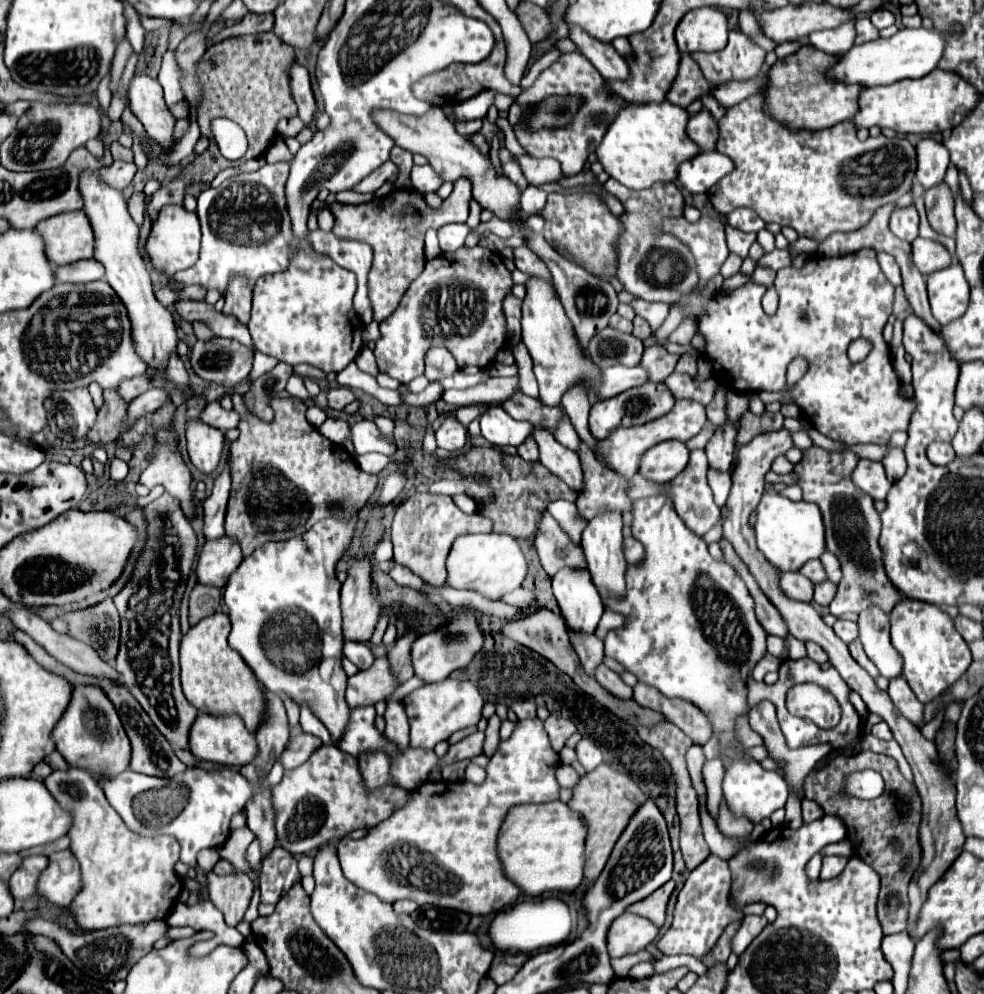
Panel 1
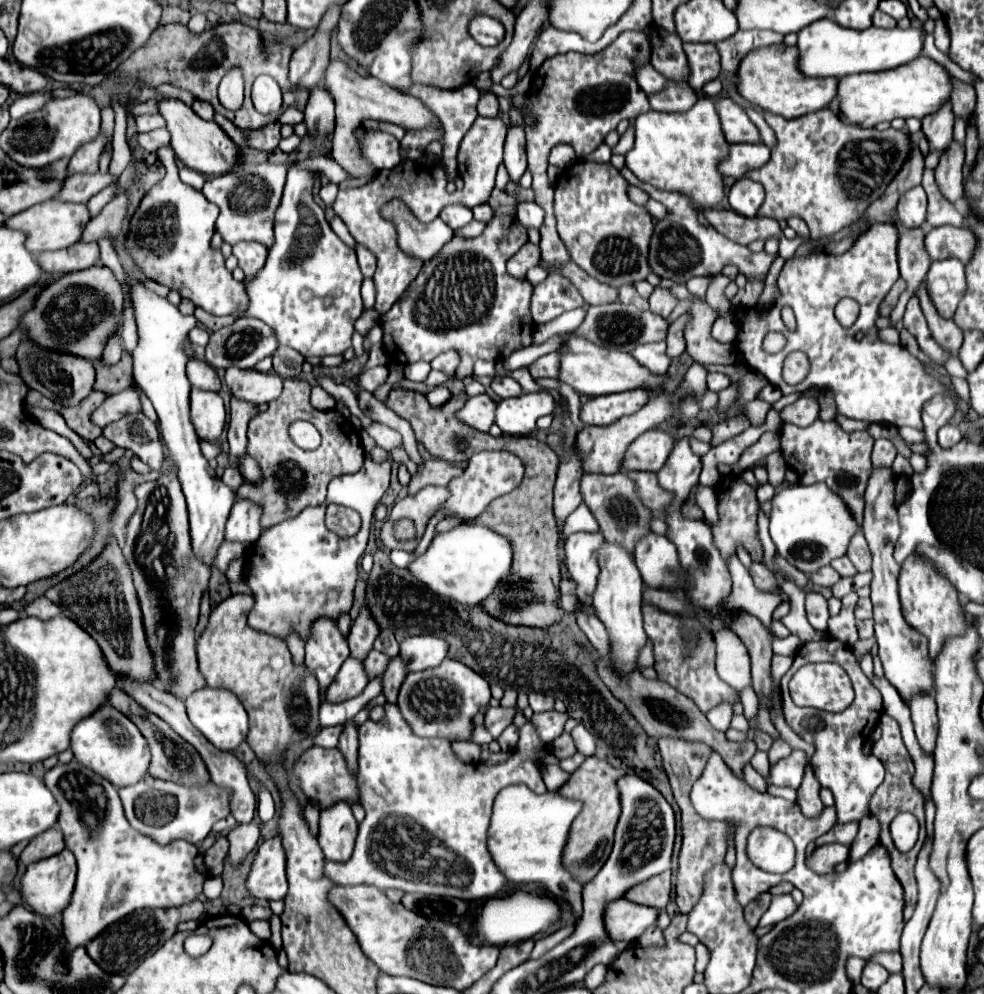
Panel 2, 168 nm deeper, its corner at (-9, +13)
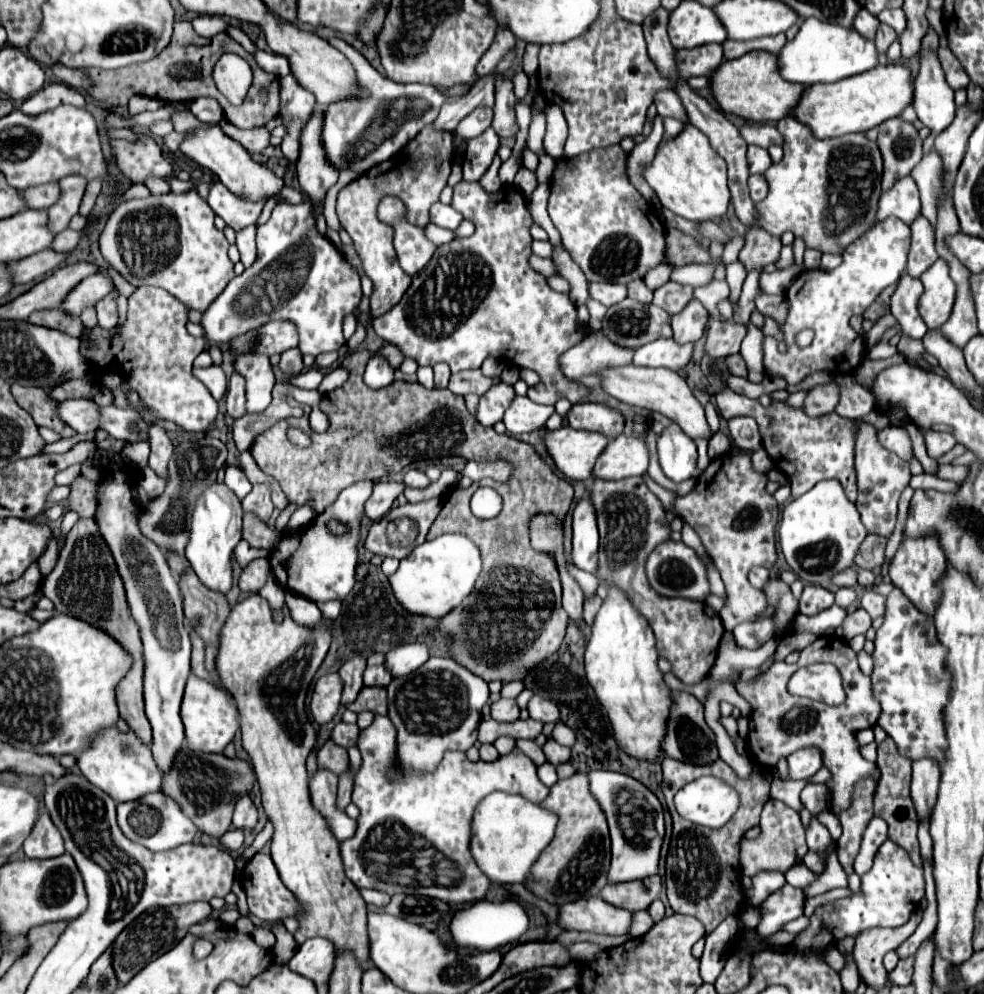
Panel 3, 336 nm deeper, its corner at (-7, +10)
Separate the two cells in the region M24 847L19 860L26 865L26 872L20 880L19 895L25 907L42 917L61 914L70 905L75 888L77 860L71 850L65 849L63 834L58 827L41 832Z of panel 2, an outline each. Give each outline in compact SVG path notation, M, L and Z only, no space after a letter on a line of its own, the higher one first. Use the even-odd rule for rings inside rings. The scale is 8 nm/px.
M58 827L41 832L35 838L31 838L27 845L19 856L19 860L25 865L50 858L65 849L63 834Z
M61 850L50 858L37 860L26 865L26 872L20 880L19 895L25 907L29 907L42 917L54 917L61 914L70 905L75 888L77 875L77 860L71 850Z

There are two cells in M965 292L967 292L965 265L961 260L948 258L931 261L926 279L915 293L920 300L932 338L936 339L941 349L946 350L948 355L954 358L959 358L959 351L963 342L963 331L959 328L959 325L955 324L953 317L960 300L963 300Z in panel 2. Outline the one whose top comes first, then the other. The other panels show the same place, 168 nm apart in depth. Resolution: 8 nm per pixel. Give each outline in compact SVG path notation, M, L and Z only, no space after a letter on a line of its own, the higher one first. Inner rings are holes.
M956 258L931 261L923 283L937 312L942 317L953 319L960 300L967 292L965 265L962 261Z
M924 283L917 289L915 295L918 295L920 300L932 338L936 339L941 349L946 350L950 357L959 358L959 351L963 342L963 331L959 325L955 324L955 320L942 317L937 312L935 305L932 305L931 297L929 297Z

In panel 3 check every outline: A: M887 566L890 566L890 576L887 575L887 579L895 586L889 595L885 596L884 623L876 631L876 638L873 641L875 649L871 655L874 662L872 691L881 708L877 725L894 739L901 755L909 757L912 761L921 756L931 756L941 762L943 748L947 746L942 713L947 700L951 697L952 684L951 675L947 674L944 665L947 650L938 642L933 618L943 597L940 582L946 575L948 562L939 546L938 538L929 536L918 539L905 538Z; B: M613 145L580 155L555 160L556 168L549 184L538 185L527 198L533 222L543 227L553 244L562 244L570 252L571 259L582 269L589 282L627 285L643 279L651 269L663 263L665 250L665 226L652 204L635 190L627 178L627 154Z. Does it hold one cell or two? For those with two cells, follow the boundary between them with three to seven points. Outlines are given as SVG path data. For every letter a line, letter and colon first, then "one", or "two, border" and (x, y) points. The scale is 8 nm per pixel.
A: two, border (894, 586), (920, 613), (932, 618)
B: two, border (549, 184), (546, 209), (549, 219), (560, 237), (561, 243)

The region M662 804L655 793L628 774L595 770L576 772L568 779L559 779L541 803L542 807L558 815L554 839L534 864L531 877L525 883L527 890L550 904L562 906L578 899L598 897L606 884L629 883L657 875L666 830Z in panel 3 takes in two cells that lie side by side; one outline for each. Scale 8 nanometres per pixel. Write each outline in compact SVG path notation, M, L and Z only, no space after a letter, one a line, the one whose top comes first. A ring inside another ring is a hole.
M595 770L588 772L588 778L590 791L600 803L609 825L611 861L607 871L607 884L629 883L657 875L666 830L663 803L648 787L628 774Z
M576 772L568 779L559 779L549 788L549 794L541 805L557 813L559 821L554 839L534 864L531 877L525 883L527 890L558 906L600 896L607 884L611 839L606 815L590 791L588 772Z

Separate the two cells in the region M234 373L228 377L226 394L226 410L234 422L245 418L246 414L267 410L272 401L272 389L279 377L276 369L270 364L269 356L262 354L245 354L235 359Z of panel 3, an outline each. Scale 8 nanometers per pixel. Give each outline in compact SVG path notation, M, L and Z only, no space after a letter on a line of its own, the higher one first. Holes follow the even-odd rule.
M245 354L235 359L234 372L245 379L246 410L248 413L267 410L272 401L272 389L279 377L270 364L269 356Z
M233 373L228 377L228 384L226 394L224 396L226 401L226 410L228 415L232 417L234 422L240 418L245 418L248 411L246 410L246 396L245 396L245 379Z

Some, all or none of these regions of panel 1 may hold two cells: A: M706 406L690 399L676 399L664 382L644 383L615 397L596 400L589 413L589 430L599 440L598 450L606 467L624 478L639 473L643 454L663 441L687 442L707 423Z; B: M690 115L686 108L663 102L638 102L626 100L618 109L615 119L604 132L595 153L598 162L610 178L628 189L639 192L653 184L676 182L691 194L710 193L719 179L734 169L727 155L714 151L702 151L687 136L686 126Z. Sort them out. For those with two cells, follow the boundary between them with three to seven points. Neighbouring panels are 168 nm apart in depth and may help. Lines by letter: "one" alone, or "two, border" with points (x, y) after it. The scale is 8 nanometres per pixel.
A: two, border (676, 399), (670, 410), (662, 416), (644, 424), (614, 429), (608, 436), (599, 440)
B: two, border (702, 151), (684, 160), (677, 166), (676, 181)

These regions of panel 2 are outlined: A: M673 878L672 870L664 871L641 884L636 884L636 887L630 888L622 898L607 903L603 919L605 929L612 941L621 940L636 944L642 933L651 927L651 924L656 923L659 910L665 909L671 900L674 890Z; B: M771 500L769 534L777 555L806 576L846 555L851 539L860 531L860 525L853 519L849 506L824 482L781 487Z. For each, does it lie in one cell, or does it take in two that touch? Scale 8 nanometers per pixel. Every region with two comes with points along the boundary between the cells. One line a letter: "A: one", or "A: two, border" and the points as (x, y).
A: two, border (623, 897), (636, 903), (650, 905), (658, 910)
B: one

